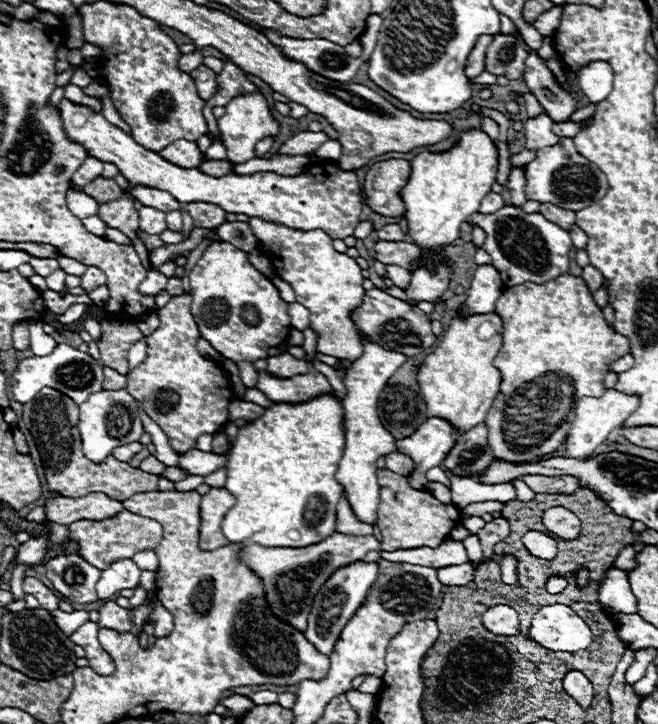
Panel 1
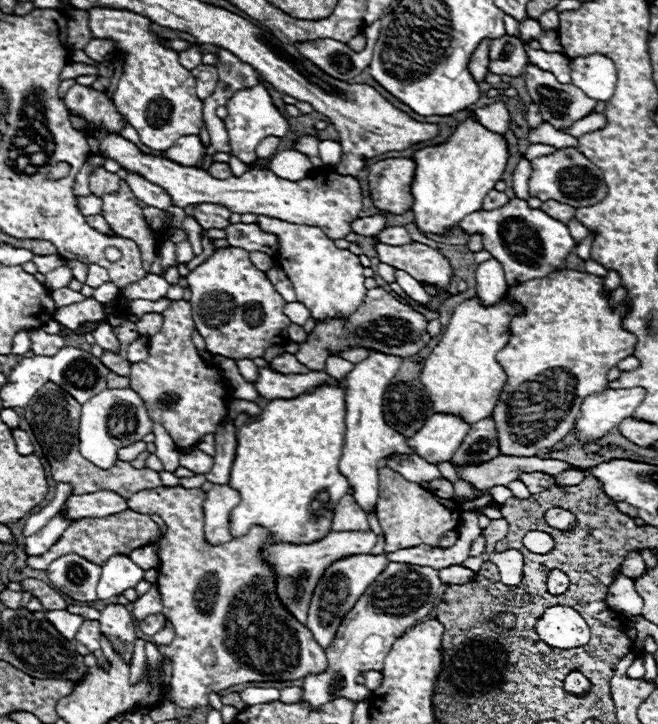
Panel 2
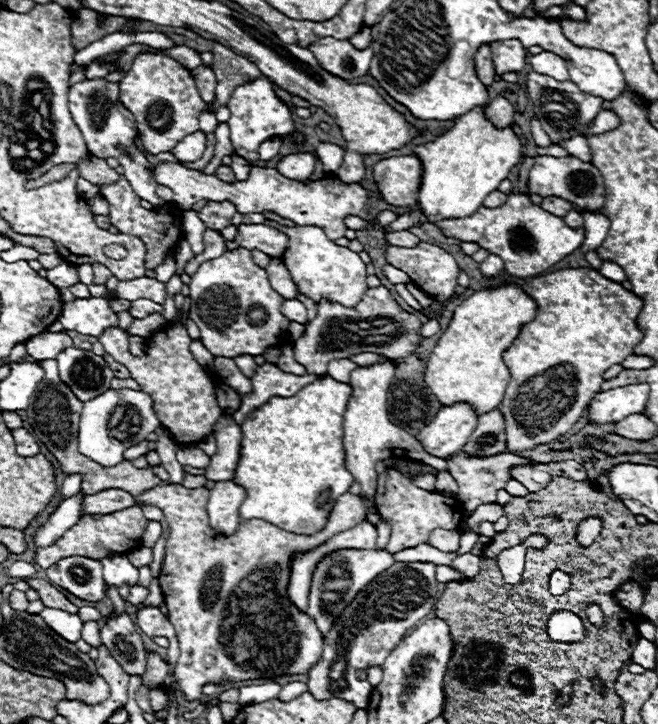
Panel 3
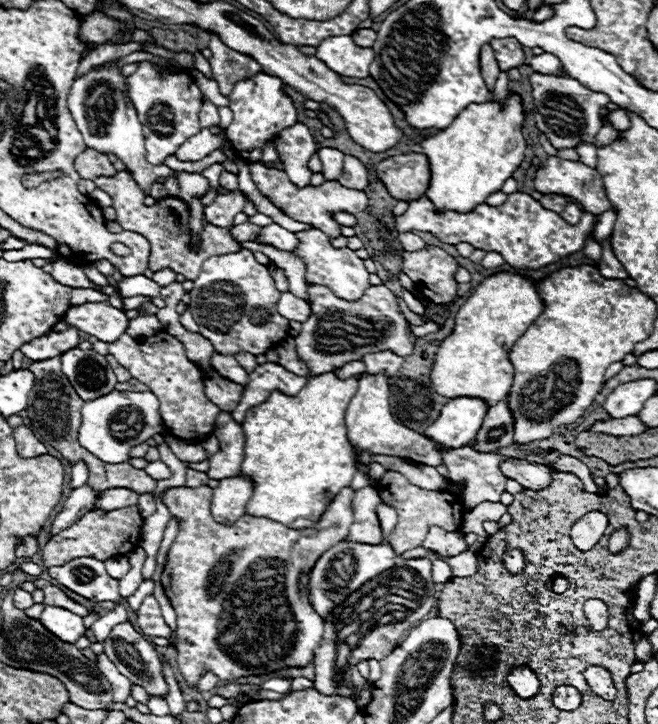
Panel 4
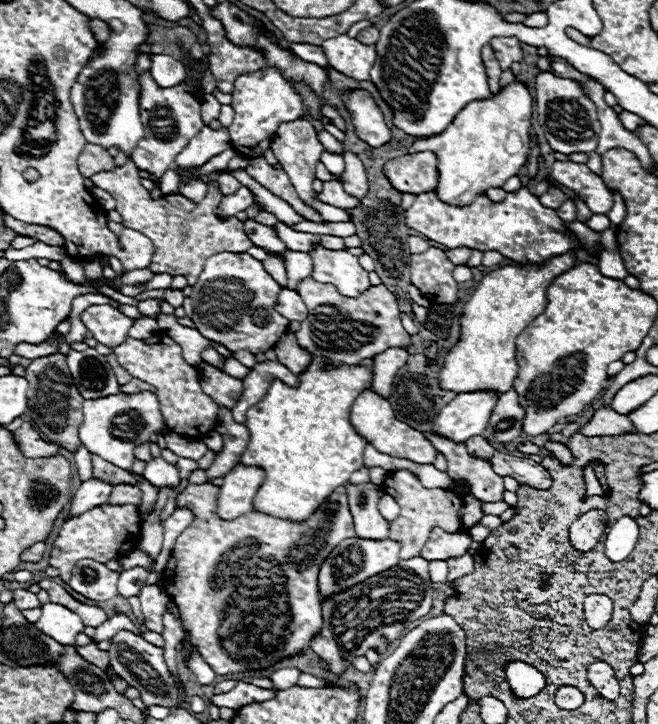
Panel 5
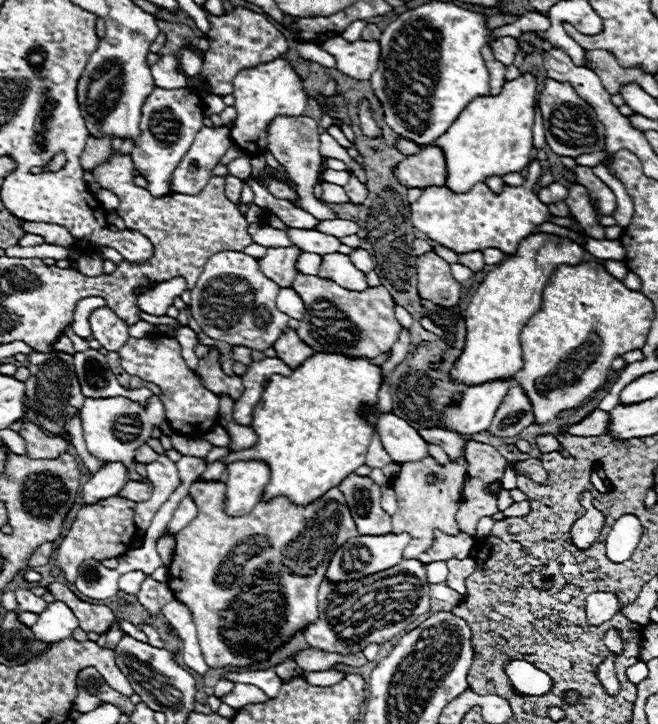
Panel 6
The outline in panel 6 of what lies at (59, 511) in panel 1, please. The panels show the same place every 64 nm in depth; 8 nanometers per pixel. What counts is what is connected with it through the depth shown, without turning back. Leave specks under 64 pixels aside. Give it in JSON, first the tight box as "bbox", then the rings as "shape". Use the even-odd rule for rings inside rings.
{"bbox":[118,482,152,502],"shape":[[[128,482],[120,492],[118,496],[120,498],[126,498],[126,500],[132,500],[132,502],[144,502],[148,500],[152,494],[152,486],[146,486],[142,482]]]}

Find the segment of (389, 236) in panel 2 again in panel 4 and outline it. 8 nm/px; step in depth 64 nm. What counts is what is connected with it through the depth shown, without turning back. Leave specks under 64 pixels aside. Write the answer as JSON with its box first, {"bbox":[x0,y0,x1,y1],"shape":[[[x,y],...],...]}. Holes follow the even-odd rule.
{"bbox":[400,232,424,250],"shape":[[[404,232],[404,234],[400,234],[400,246],[404,248],[404,250],[420,250],[420,248],[424,248],[424,240],[420,238],[420,236],[416,236],[416,234],[412,234],[412,232]]]}

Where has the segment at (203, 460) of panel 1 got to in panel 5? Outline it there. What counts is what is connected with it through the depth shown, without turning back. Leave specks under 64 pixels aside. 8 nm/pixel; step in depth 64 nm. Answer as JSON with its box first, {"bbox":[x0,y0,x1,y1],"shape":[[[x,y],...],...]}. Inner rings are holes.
{"bbox":[164,432,208,460],"shape":[[[166,432],[164,434],[166,442],[168,442],[168,448],[180,456],[180,458],[190,458],[190,460],[200,460],[208,448],[202,440],[192,440],[192,438],[184,438],[180,434],[174,434],[174,432]]]}

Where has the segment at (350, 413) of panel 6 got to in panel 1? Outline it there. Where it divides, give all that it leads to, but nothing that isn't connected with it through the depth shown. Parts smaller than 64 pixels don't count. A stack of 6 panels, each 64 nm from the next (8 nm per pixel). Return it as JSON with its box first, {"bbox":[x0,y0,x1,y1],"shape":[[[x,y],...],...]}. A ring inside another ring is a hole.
{"bbox":[222,394,345,548],"shape":[[[324,394],[320,398],[314,398],[306,404],[274,404],[272,408],[268,408],[260,418],[248,422],[246,426],[242,426],[238,430],[238,436],[234,440],[232,446],[232,454],[230,454],[230,462],[228,462],[228,472],[226,472],[226,484],[224,488],[236,498],[236,504],[224,514],[222,520],[222,534],[228,538],[228,542],[254,542],[260,546],[272,546],[272,548],[304,548],[304,546],[312,546],[318,544],[322,540],[326,540],[330,534],[336,532],[336,504],[342,498],[342,486],[336,482],[336,470],[338,470],[338,462],[342,458],[345,448],[345,428],[342,426],[342,418],[344,418],[344,410],[340,400],[334,394]],[[290,530],[296,530],[300,536],[288,536]]]}

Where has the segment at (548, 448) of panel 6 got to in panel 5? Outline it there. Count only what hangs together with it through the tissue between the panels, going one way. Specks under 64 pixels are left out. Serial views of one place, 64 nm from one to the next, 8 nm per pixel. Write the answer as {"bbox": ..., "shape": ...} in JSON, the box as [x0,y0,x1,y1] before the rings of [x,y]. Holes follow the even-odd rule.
{"bbox":[546,444,572,464],"shape":[[[546,444],[546,446],[554,452],[554,456],[556,456],[558,460],[562,460],[562,464],[572,464],[572,454],[570,454],[568,448],[564,448],[564,446],[560,446],[560,444]]]}

